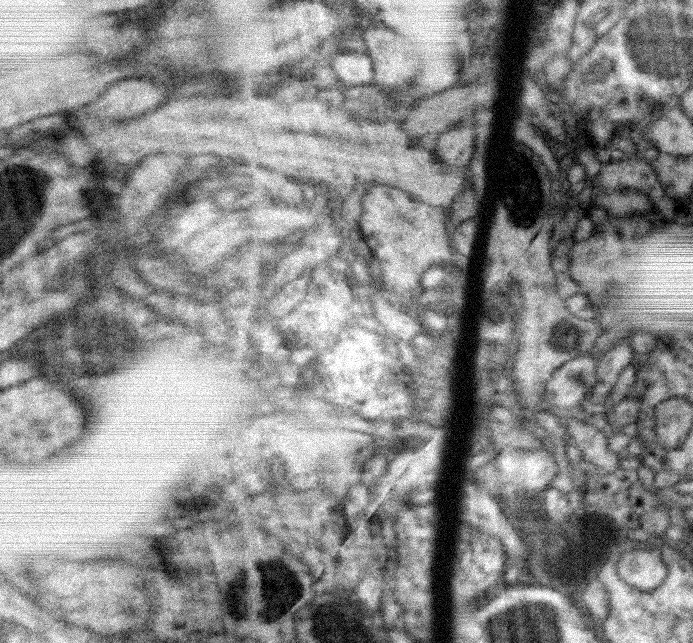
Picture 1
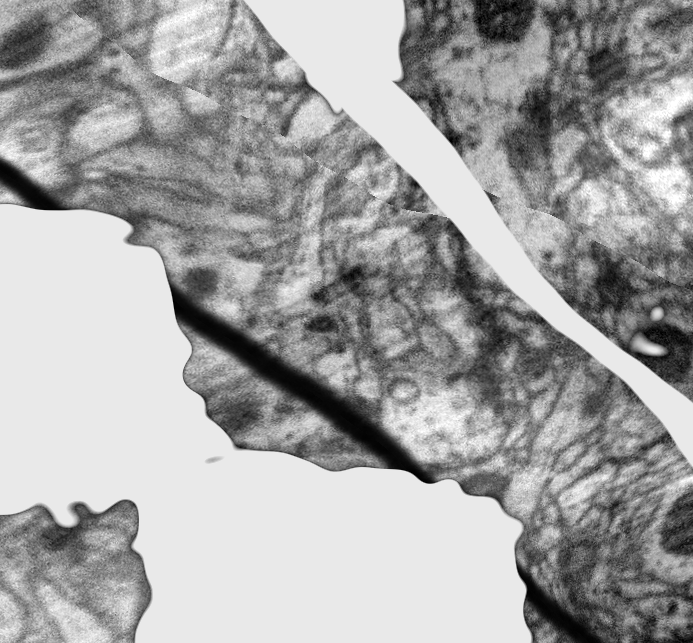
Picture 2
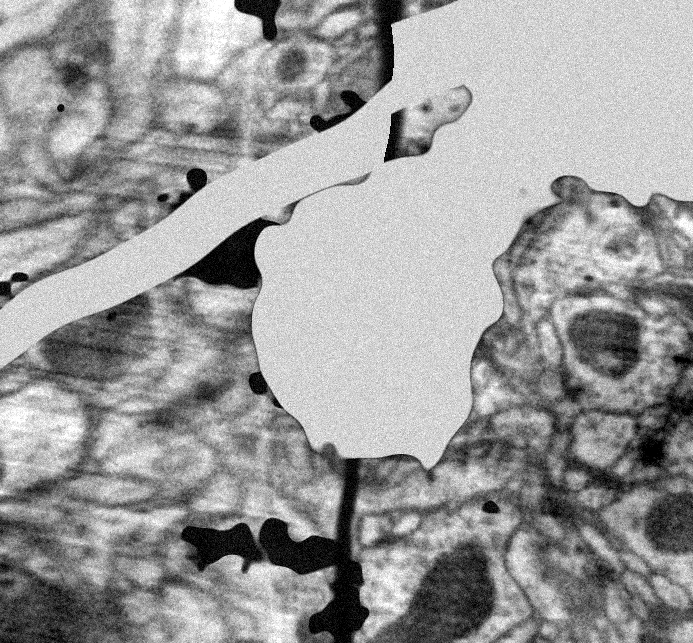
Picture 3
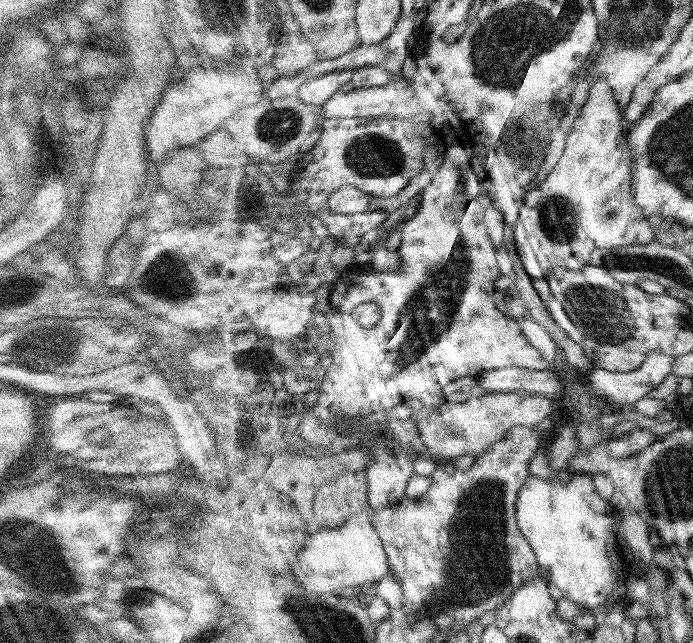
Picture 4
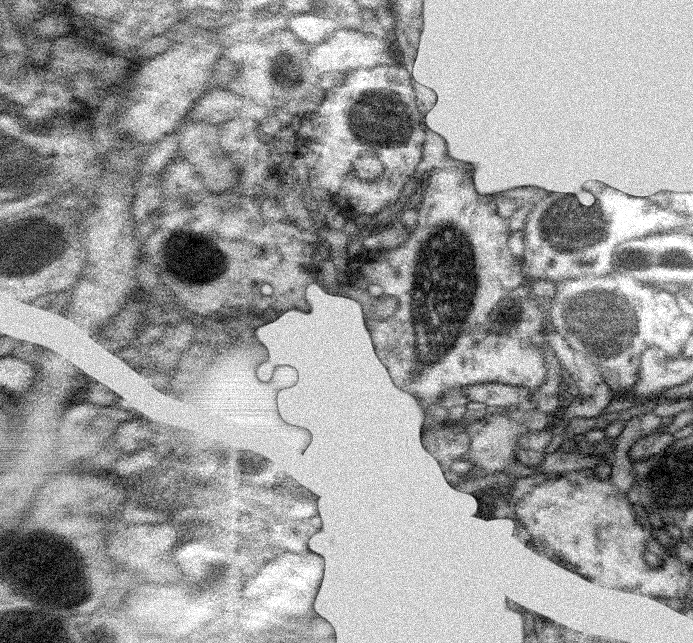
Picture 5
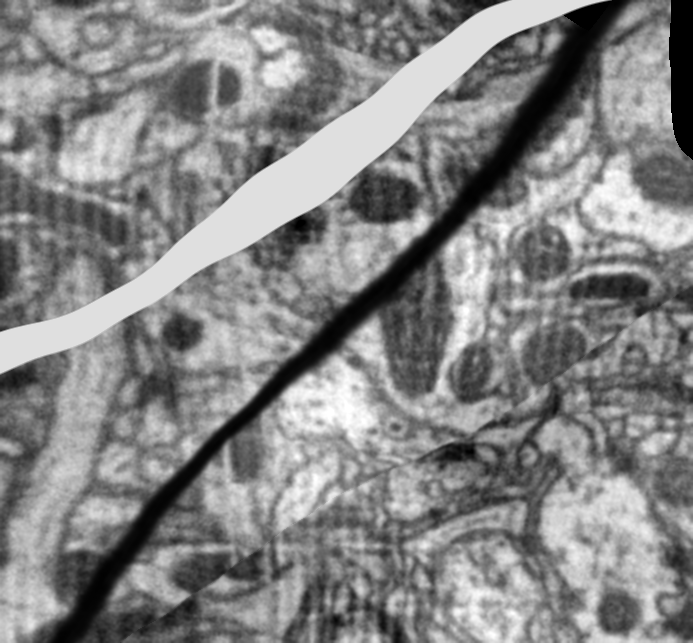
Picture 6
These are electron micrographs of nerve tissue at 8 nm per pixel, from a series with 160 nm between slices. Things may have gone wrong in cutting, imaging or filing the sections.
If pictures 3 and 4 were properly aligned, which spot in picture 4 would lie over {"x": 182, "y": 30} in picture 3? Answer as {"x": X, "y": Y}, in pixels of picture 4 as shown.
{"x": 187, "y": 76}

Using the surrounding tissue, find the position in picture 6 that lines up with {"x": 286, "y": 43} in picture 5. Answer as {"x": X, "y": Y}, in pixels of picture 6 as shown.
{"x": 253, "y": 54}

